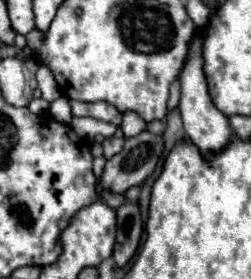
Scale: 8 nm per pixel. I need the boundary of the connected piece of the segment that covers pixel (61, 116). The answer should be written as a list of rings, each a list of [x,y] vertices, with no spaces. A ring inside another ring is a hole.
[[[59,97],[55,99],[51,105],[49,105],[49,113],[59,121],[59,123],[65,123],[69,125],[71,123],[71,107],[69,107],[69,101],[65,97]]]

